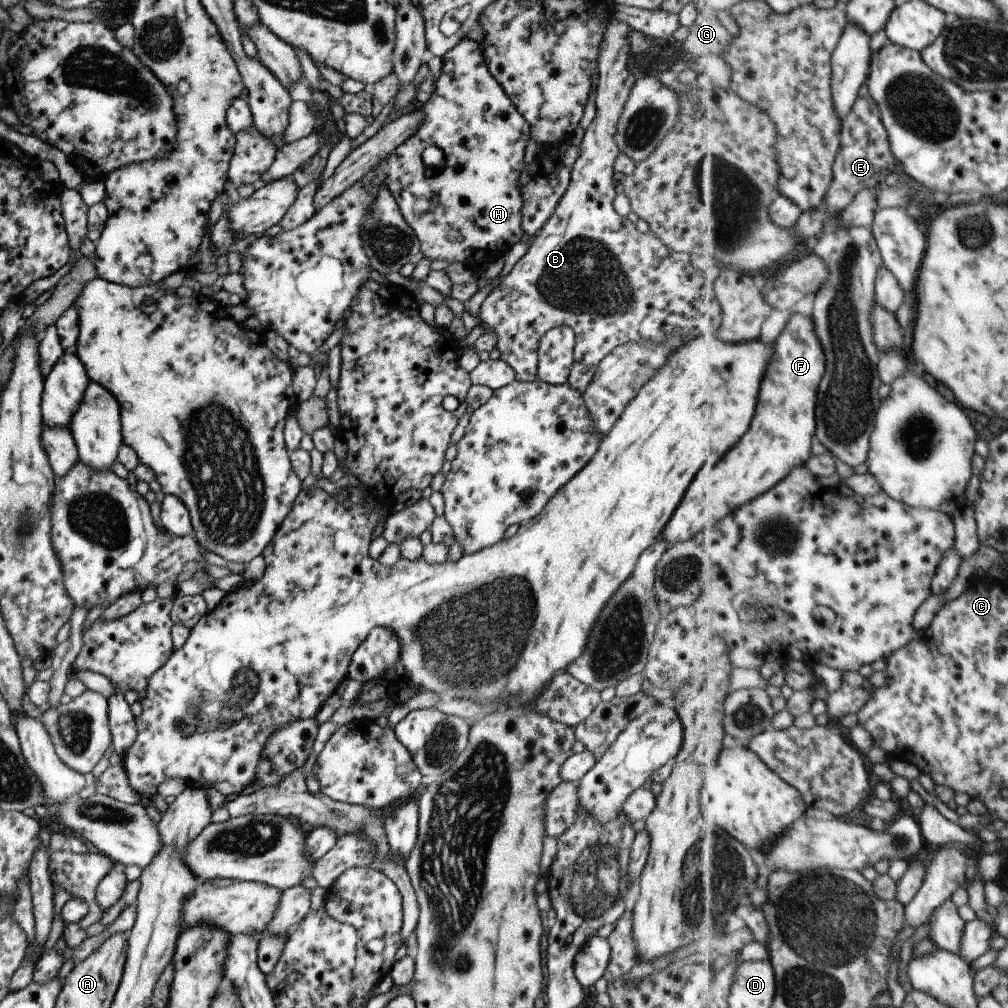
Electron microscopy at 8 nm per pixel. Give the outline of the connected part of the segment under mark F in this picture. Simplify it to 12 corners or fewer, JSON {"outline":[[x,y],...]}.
{"outline":[[813,318],[775,342],[743,442],[695,474],[672,547],[807,464],[827,358]]}

